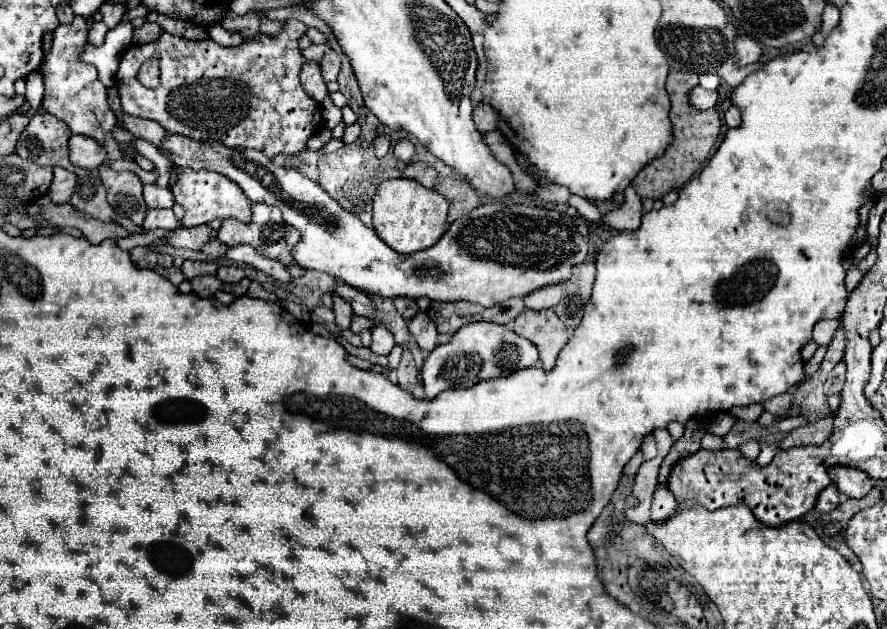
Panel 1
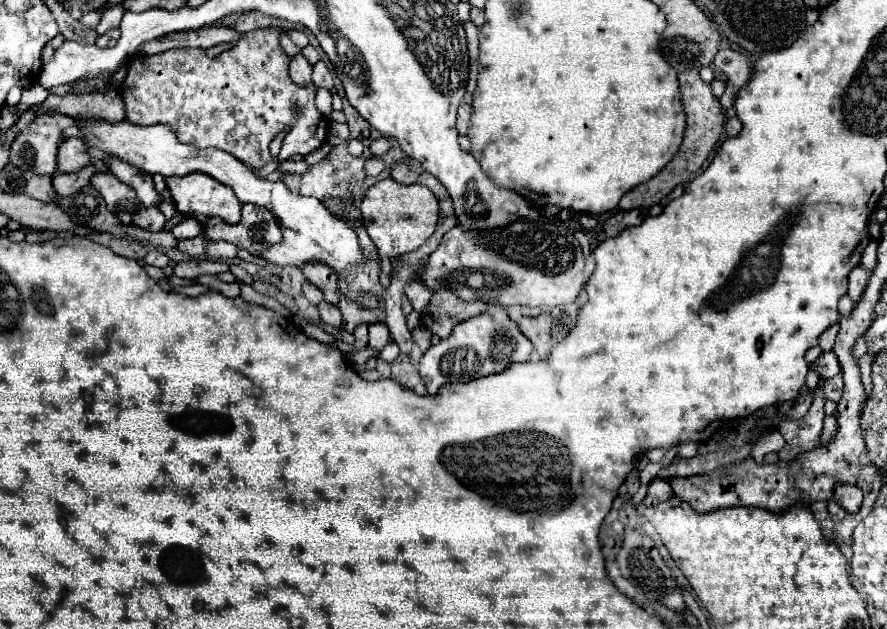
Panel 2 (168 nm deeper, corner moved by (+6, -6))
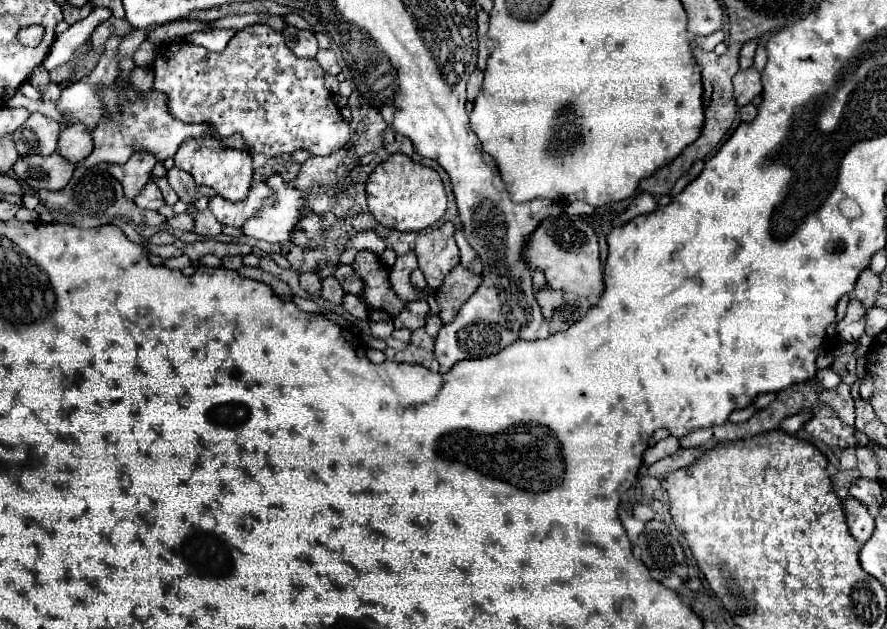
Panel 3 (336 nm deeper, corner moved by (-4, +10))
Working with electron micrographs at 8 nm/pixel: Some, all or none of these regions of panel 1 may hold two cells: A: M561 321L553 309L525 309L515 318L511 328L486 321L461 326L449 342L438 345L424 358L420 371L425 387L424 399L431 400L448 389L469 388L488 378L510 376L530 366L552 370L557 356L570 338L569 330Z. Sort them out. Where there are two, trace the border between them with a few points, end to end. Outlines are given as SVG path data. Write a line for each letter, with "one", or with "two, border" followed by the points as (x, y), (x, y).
A: two, border (510, 328), (526, 337), (537, 348), (539, 365)

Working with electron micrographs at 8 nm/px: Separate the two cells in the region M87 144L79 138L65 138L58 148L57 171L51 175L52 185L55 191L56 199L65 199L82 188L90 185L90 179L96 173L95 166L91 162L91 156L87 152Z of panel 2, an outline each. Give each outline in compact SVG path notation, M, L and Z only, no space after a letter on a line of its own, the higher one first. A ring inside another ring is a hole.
M65 138L58 148L57 171L72 173L91 165L87 144L79 138Z
M91 164L78 172L64 173L55 171L55 173L51 175L51 178L56 199L65 199L90 185L90 179L96 173L95 168L96 167Z

